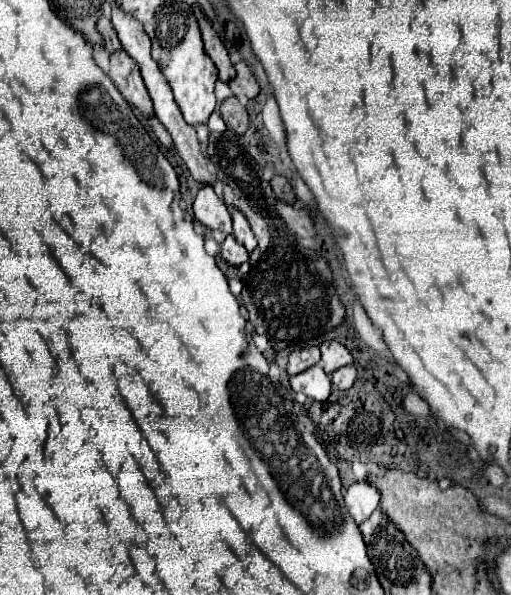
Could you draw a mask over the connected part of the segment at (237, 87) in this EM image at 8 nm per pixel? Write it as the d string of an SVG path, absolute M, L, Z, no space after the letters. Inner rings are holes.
M240 61L234 65L236 67L236 79L232 79L228 85L234 91L234 95L246 95L248 99L254 99L260 93L260 85L252 73L252 69L248 67L246 61Z

